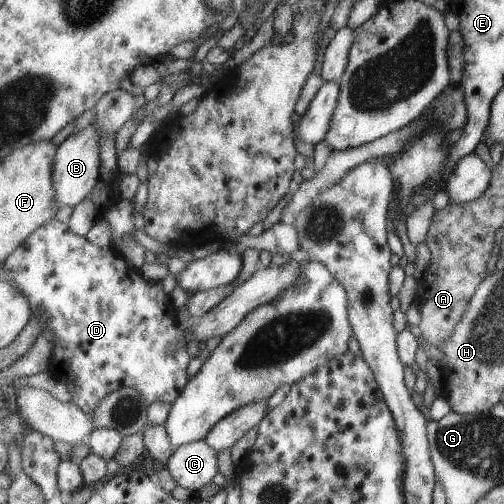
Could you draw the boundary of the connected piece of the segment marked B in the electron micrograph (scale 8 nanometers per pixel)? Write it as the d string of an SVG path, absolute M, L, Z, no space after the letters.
M91 124L85 130L76 131L74 135L66 138L60 145L58 155L55 157L54 164L54 186L55 186L55 200L59 202L59 208L63 206L77 206L79 202L83 202L85 198L89 197L93 186L97 185L100 176L101 168L101 148L99 148L99 130L95 124Z

